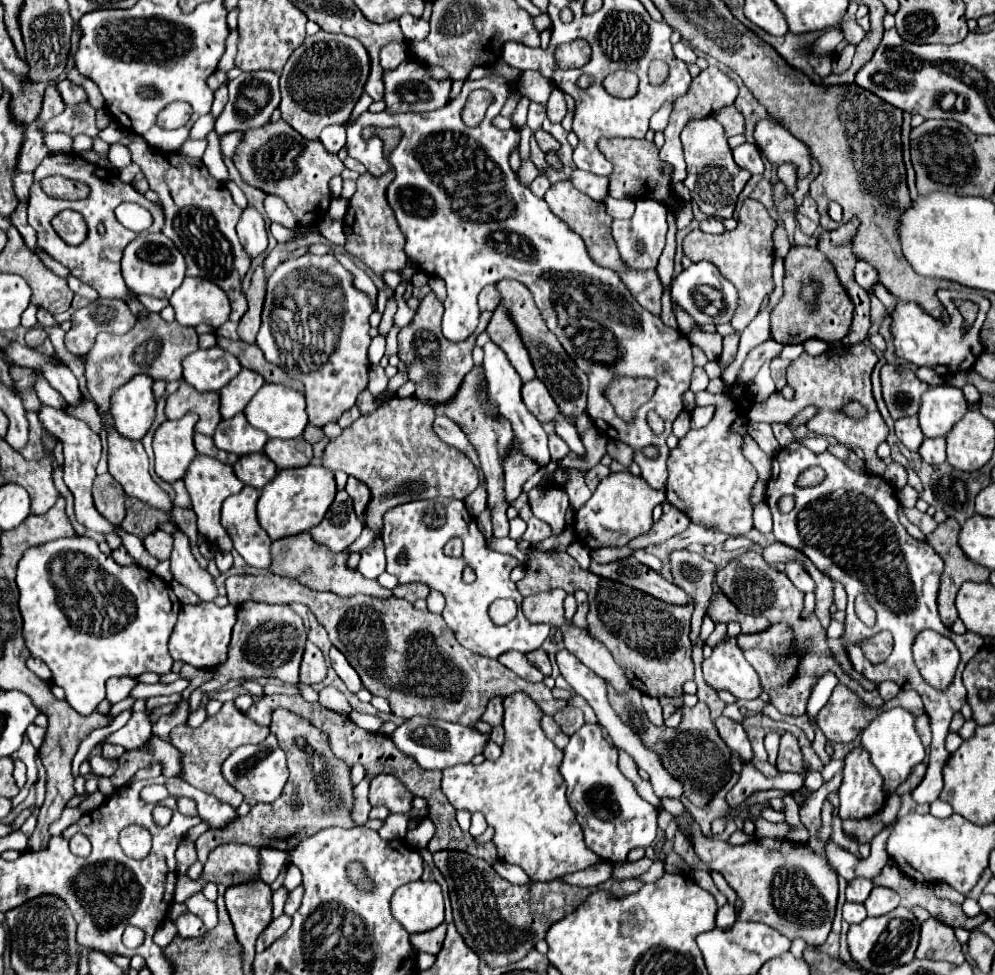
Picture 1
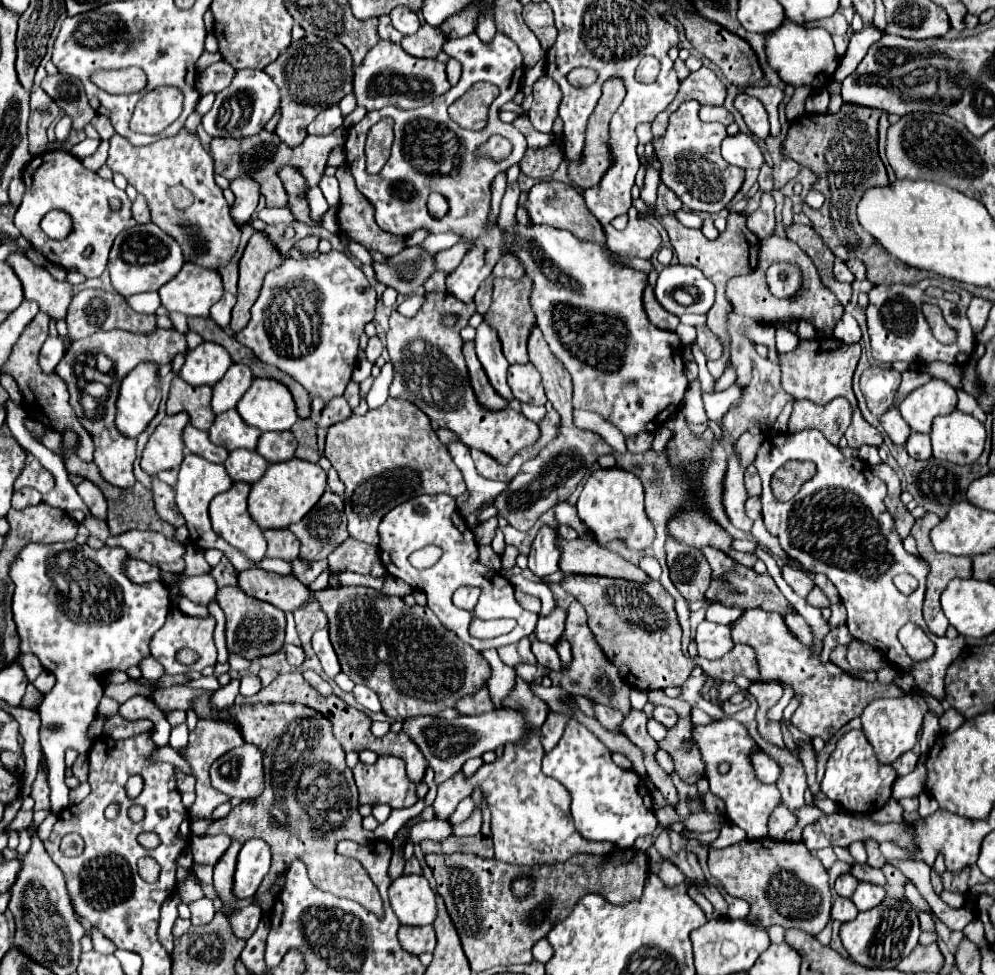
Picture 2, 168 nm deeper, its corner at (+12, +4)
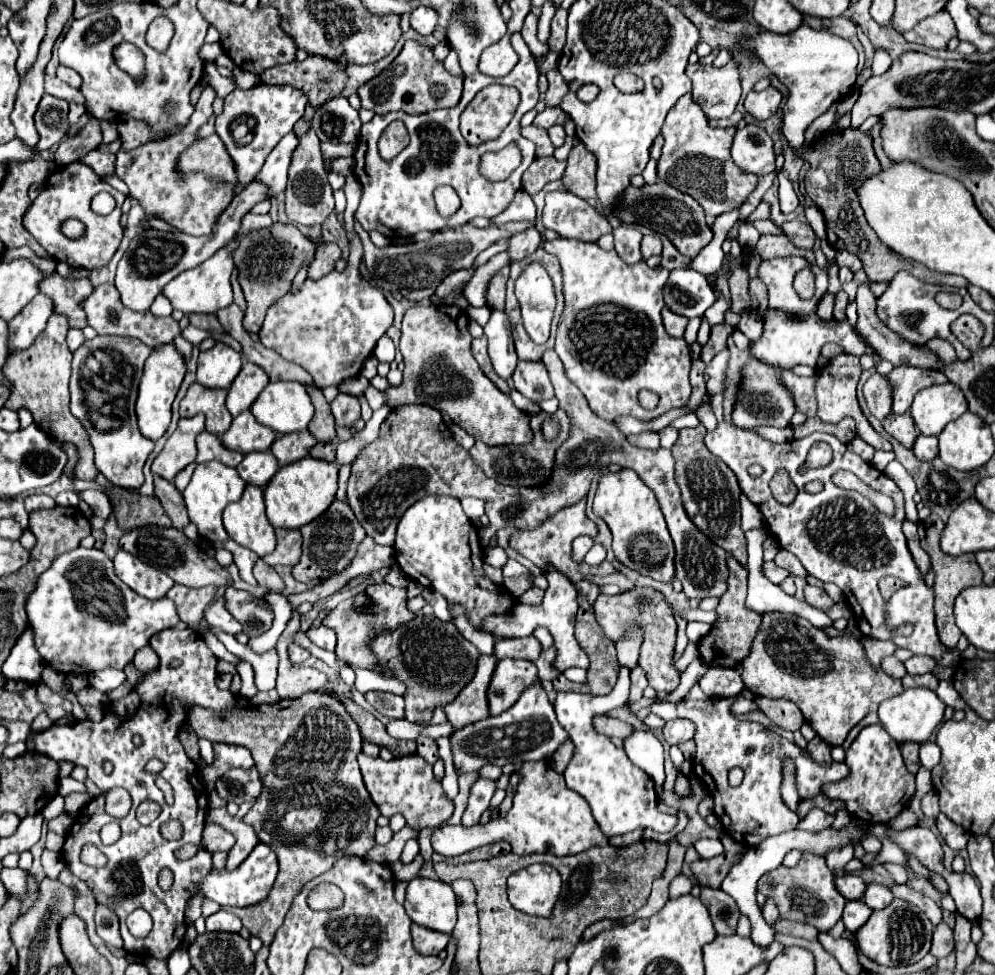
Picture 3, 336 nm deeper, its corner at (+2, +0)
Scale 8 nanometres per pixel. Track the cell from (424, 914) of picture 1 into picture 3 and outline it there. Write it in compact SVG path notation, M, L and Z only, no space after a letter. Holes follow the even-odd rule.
M413 878L407 884L405 910L415 924L451 934L457 922L457 896L441 880Z

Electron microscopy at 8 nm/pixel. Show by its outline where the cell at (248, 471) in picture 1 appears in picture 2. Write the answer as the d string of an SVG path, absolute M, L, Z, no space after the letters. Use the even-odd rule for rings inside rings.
M233 450L225 460L225 470L231 476L231 480L253 484L265 474L267 460L263 460L263 456L259 456L257 450Z

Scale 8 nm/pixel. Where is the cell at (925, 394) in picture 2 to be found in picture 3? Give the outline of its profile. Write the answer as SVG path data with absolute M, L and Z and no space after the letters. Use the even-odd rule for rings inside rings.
M935 384L917 392L909 412L921 434L939 434L949 422L967 412L967 400L957 384Z

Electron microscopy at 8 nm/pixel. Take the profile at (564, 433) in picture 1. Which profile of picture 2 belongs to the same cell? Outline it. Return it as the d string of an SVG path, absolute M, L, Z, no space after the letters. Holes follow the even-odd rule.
M523 406L523 414L527 416L527 418L531 418L533 422L541 422L543 418L545 418L545 414L547 414L547 410L545 410L545 406Z

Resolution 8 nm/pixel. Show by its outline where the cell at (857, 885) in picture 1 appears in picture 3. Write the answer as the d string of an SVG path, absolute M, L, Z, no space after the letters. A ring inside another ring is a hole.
M845 874L835 878L835 888L845 900L861 900L865 892L865 882L855 874Z

